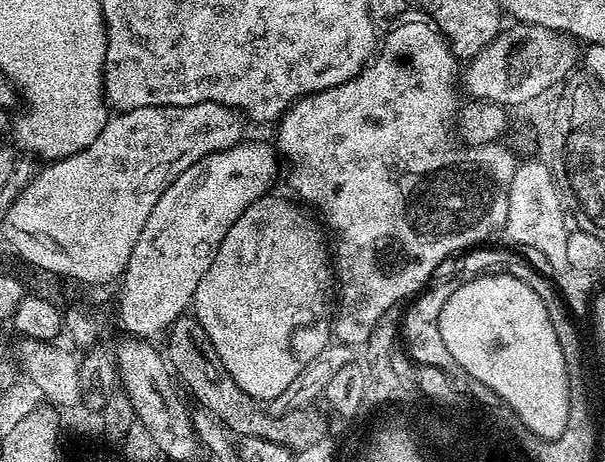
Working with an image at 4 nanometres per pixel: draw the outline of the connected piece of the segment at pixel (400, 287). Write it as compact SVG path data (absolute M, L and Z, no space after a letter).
M404 20L393 25L388 32L389 34L385 38L383 35L382 45L379 47L374 61L363 71L361 77L351 78L346 84L338 84L334 88L320 90L317 94L307 94L300 101L293 102L284 111L275 127L275 129L277 128L275 145L278 147L279 153L284 158L288 157L293 164L293 188L306 201L313 202L324 213L329 228L336 230L336 238L340 241L336 246L337 263L335 262L335 265L338 267L339 285L341 282L344 287L340 290L340 315L337 318L335 315L334 318L334 338L337 343L353 348L363 347L367 343L373 326L381 321L383 314L391 305L403 303L423 290L429 279L437 273L437 271L435 272L436 266L442 265L455 250L460 250L463 246L475 247L477 244L491 239L488 237L495 230L497 233L503 227L508 215L508 190L512 187L512 181L516 179L518 169L517 155L508 146L509 151L502 146L504 144L486 146L459 144L460 146L456 146L454 123L458 118L455 94L456 88L458 90L458 70L456 74L458 59L452 53L444 35L427 20Z

